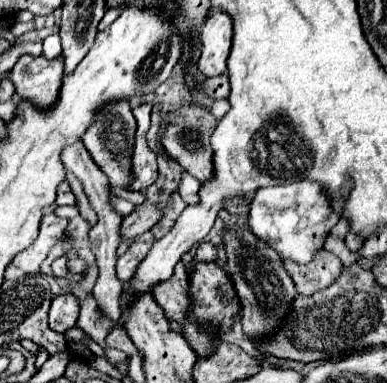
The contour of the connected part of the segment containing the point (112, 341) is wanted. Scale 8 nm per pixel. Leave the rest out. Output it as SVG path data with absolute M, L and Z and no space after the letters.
M112 328L112 332L106 336L106 348L116 348L116 350L122 350L124 354L128 354L128 356L134 356L134 354L138 354L138 350L136 350L136 346L132 344L132 340L128 338L128 334L126 334L126 330L124 328Z

